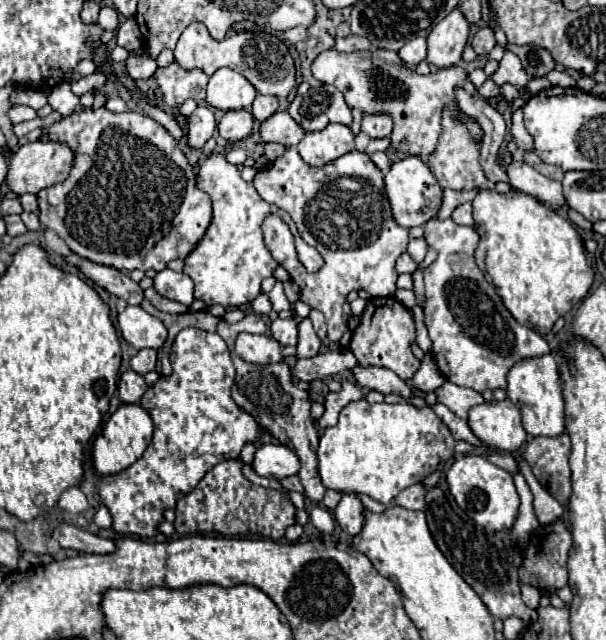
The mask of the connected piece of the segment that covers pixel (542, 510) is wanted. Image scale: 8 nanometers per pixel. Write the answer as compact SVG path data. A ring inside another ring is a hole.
M515 456L519 468L521 468L521 474L525 476L531 492L533 492L533 508L535 508L535 516L541 524L551 524L555 520L561 518L563 514L563 508L561 504L551 498L551 494L547 494L547 490L543 490L543 486L537 482L537 478L531 474L531 468L527 466L527 462L521 458L521 456Z

